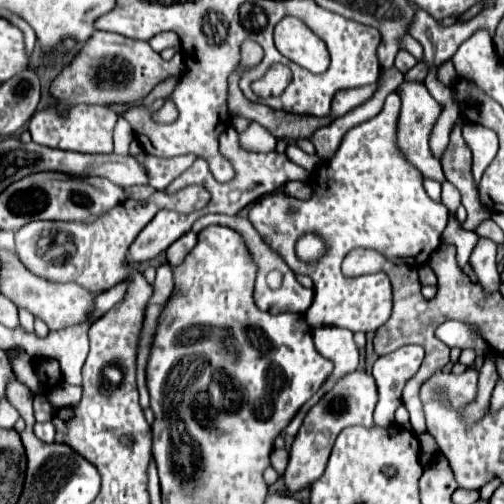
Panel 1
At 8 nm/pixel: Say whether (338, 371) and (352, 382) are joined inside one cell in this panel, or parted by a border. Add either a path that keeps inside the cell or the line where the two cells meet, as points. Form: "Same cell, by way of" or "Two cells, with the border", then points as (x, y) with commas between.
Two cells, with the border (299, 429), (304, 421), (306, 412), (311, 407), (314, 407), (341, 377), (358, 370)

